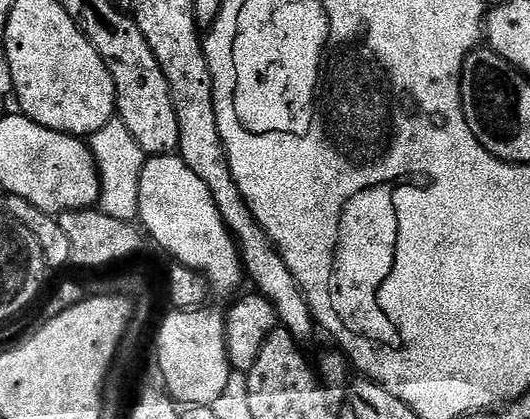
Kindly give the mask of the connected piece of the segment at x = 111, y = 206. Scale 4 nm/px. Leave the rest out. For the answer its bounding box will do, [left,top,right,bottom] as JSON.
[90,116,146,223]

